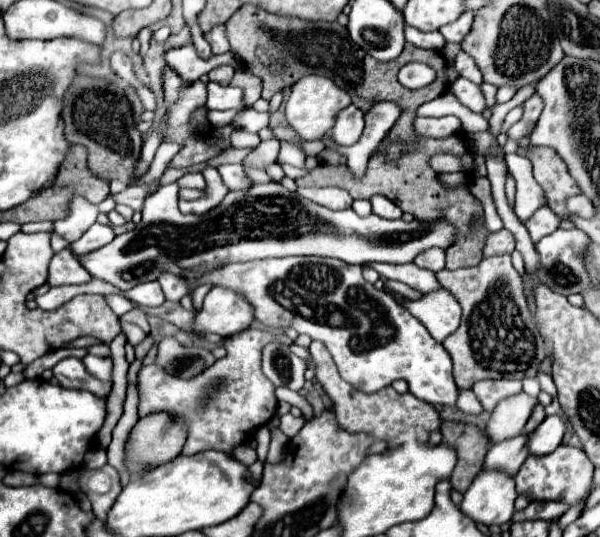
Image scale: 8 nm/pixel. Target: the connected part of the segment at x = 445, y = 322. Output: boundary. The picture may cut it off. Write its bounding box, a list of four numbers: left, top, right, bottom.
[389,289,461,341]

